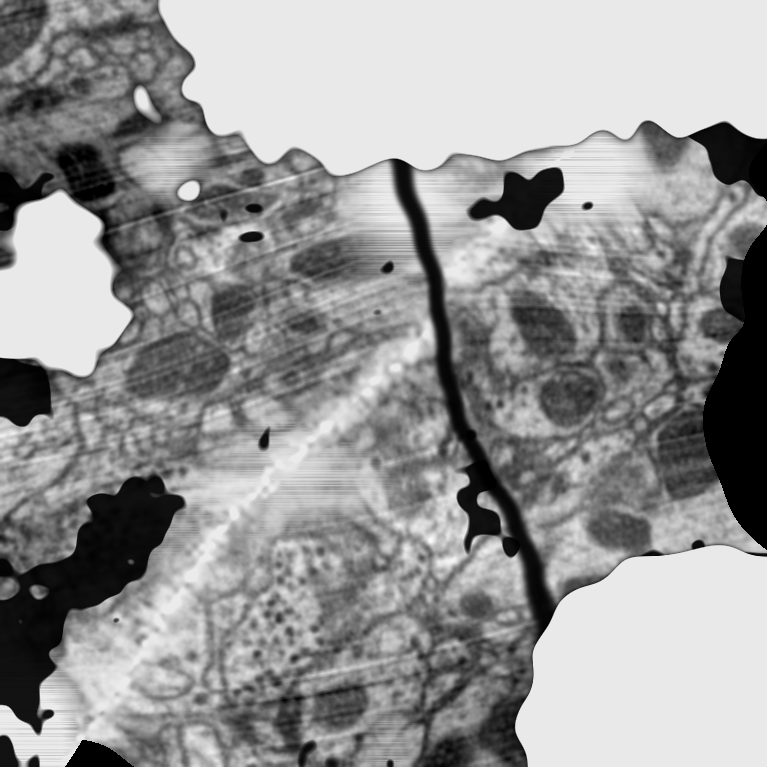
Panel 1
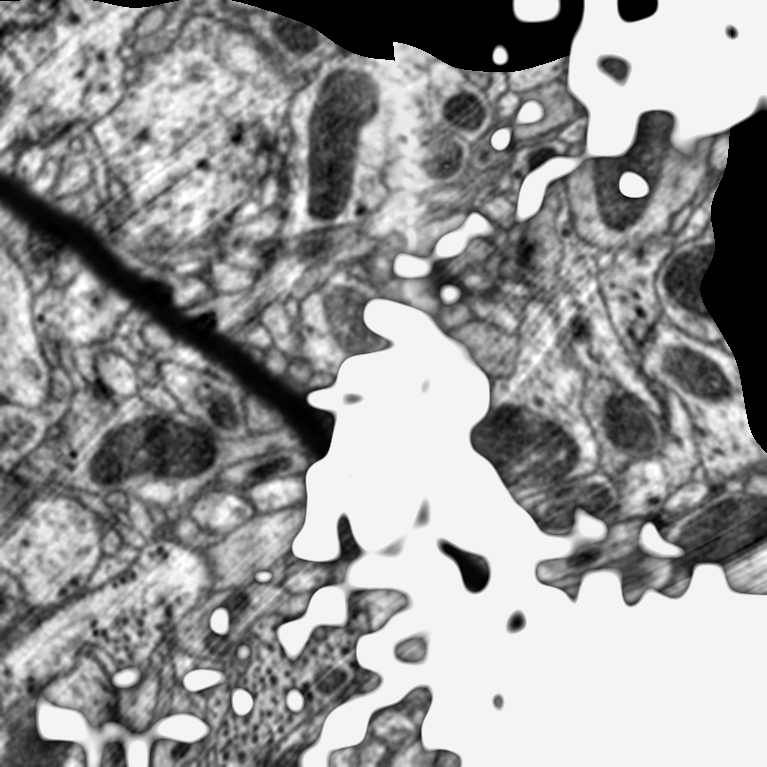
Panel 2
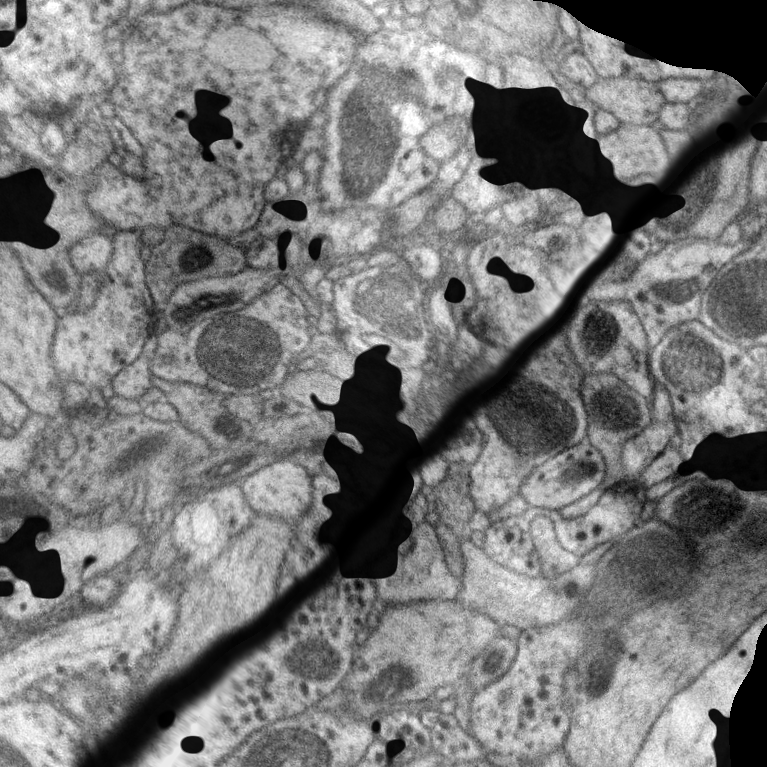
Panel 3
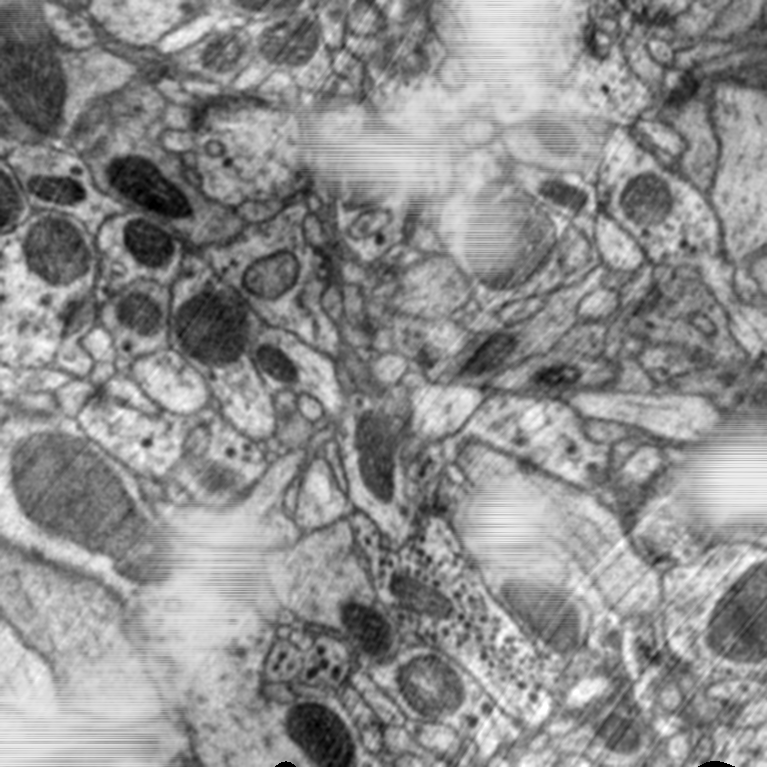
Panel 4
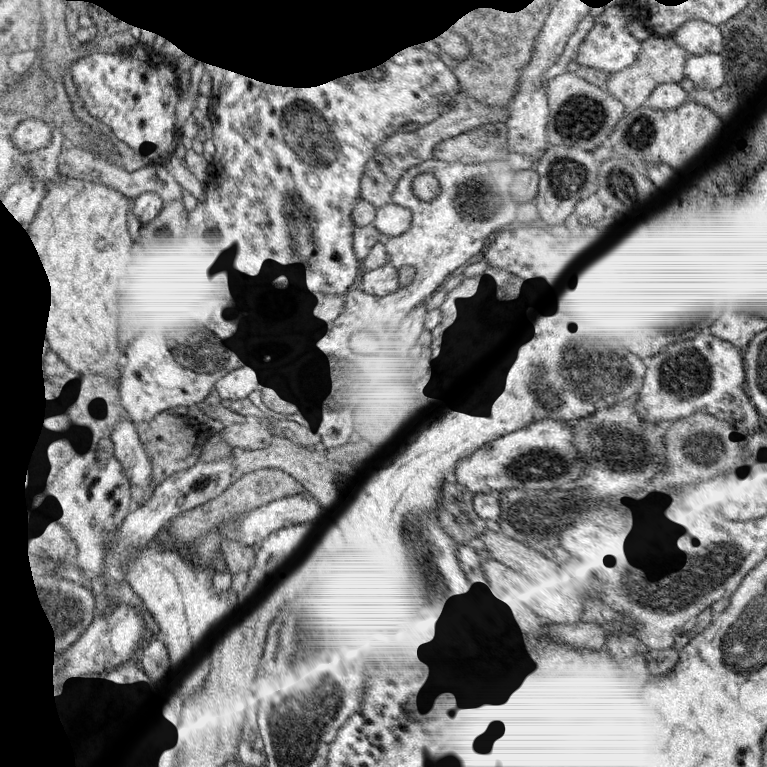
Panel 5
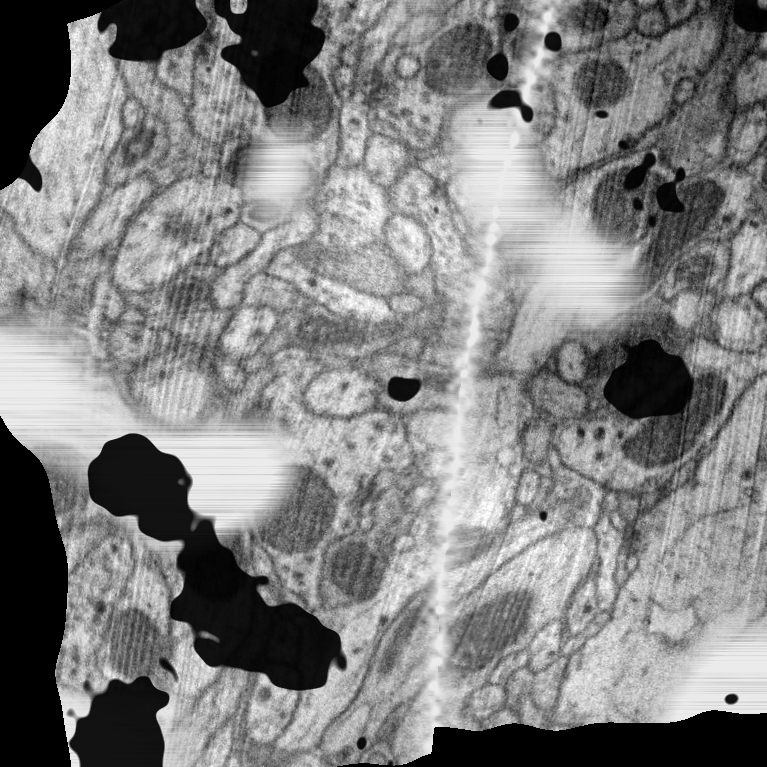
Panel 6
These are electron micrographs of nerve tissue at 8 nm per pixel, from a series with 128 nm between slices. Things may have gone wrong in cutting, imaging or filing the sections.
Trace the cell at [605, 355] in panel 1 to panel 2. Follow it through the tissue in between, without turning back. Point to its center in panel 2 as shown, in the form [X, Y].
[650, 482]

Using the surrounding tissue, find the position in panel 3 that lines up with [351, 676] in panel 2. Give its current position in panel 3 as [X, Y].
[352, 663]

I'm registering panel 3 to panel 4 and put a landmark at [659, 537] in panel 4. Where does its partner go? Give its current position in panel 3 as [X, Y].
[93, 693]

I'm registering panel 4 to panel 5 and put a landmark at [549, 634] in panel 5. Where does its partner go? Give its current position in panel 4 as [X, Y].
[330, 540]

